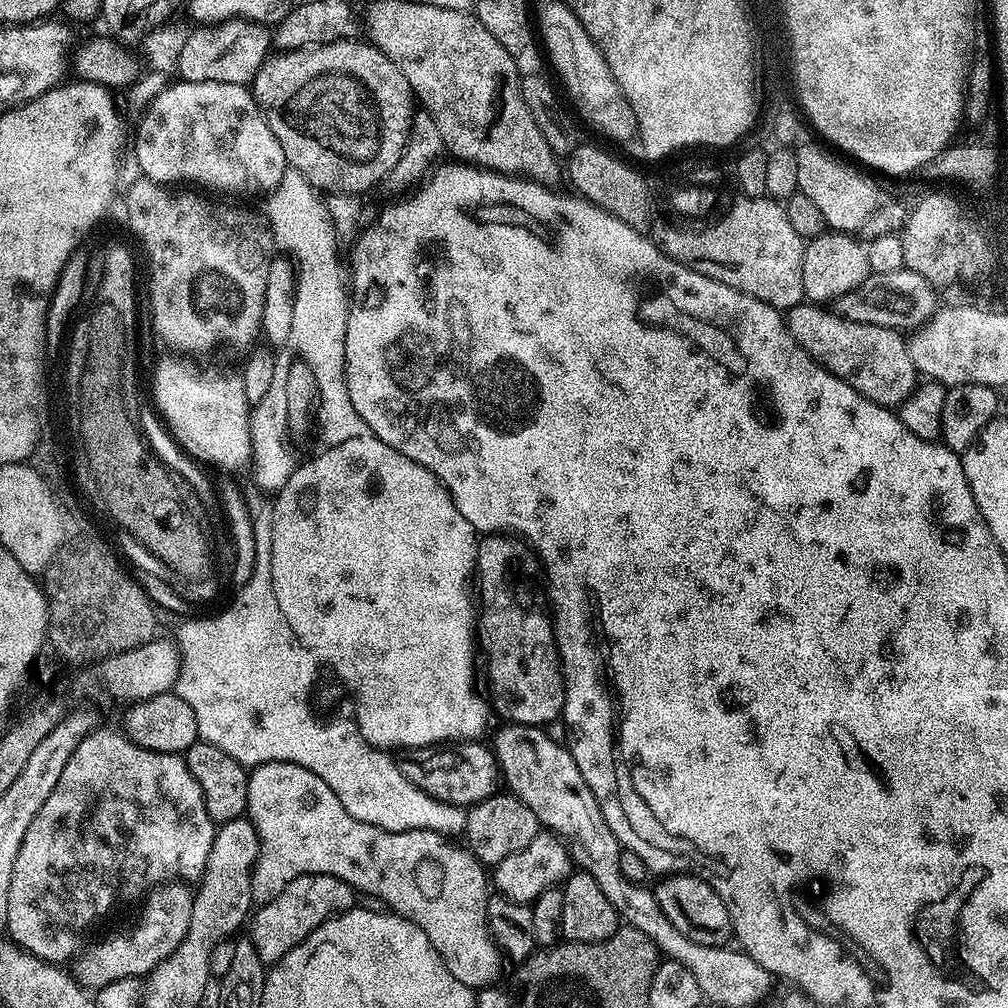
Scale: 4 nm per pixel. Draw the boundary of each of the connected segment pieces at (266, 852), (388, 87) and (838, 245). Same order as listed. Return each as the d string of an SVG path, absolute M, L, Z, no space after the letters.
M273 764L270 772L272 772L272 801L268 804L268 820L257 819L255 821L256 832L261 836L261 856L256 860L256 868L252 871L252 898L257 905L269 904L274 898L278 898L278 894L282 894L282 890L286 890L286 886L290 886L290 882L294 882L300 876L333 876L349 884L357 893L377 895L378 898L382 898L383 901L388 903L388 908L395 915L414 922L414 926L418 926L418 930L422 930L422 934L426 934L426 938L430 938L430 946L434 946L434 950L438 950L442 962L446 962L446 970L450 970L450 974L454 974L454 978L458 978L458 982L462 982L470 989L479 990L495 985L499 981L496 979L500 976L502 954L496 944L493 943L492 934L488 930L490 876L485 865L481 864L468 851L467 847L460 845L459 848L456 842L453 842L440 832L431 832L430 830L387 832L378 826L358 822L358 818L346 814L346 806L342 806L342 802L338 802L334 790L330 790L330 786L326 786L326 782L322 782L322 778L318 778L316 774L310 774L310 770L306 770L297 764Z
M355 40L338 43L316 45L315 48L282 50L265 60L251 84L276 84L276 80L284 80L284 84L304 84L304 80L312 80L316 72L352 72L352 76L360 76L372 92L376 92L376 100L380 100L380 108L400 108L404 116L412 116L416 111L412 100L414 93L409 80L394 62L390 62L381 51L371 43Z
M826 230L818 238L805 243L802 254L802 286L805 301L817 306L828 306L866 282L866 278L872 272L868 261L868 249L856 239L855 235L847 232Z

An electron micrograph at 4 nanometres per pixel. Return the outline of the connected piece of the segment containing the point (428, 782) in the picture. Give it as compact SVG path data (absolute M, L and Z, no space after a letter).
M445 742L425 748L401 748L394 759L410 783L447 804L471 806L493 795L498 788L498 769L492 750L482 742Z

